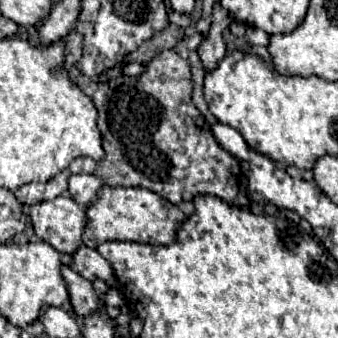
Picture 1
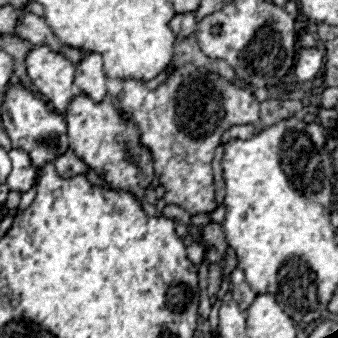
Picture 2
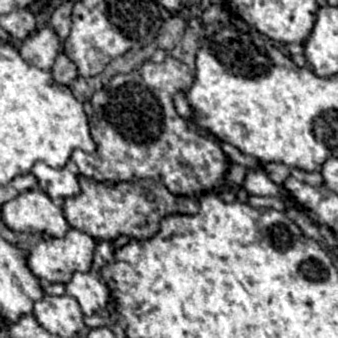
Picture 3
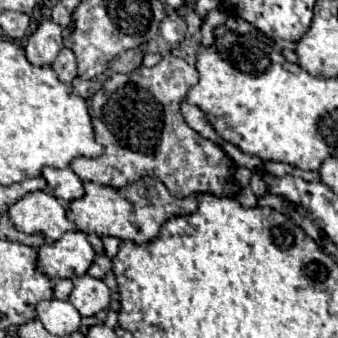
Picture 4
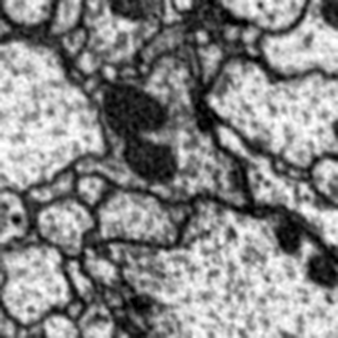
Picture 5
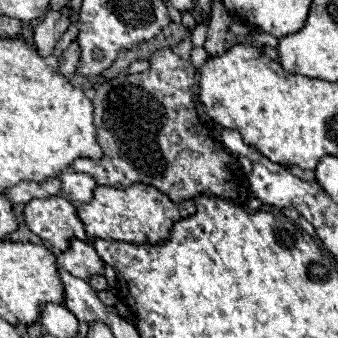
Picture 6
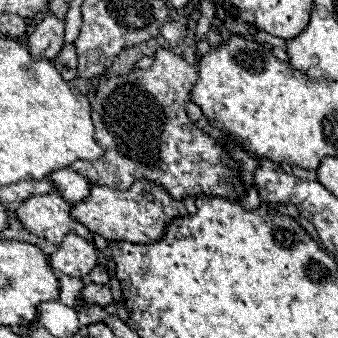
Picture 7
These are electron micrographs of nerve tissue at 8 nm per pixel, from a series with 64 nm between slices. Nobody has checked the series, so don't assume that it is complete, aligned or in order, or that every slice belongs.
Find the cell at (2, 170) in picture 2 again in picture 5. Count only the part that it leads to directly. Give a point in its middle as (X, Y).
(59, 328)

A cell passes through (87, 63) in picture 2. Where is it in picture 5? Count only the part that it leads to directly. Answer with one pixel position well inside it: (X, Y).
(91, 190)

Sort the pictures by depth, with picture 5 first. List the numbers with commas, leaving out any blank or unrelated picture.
5, 1, 6, 7, 4, 3, 2

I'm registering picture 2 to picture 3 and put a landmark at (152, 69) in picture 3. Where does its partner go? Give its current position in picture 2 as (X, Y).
(241, 97)

